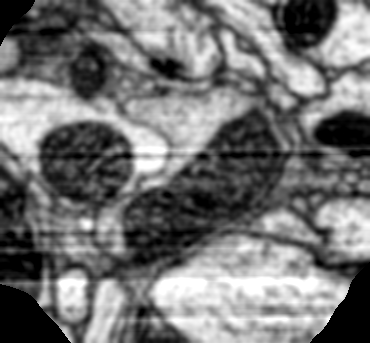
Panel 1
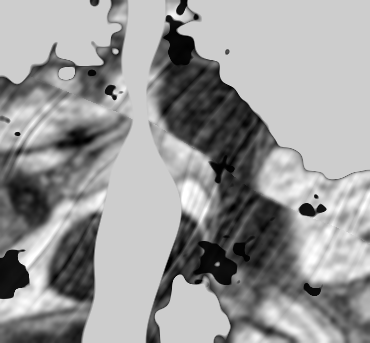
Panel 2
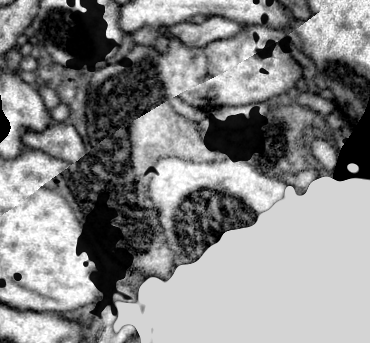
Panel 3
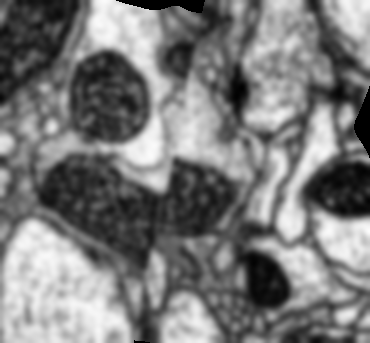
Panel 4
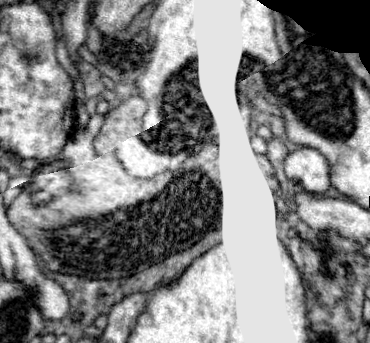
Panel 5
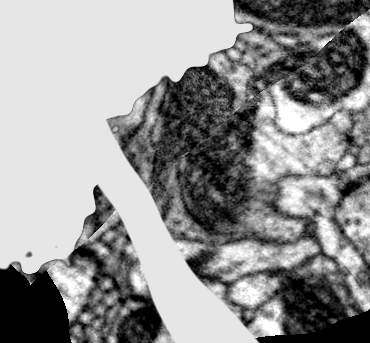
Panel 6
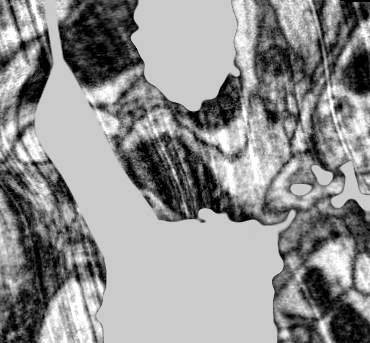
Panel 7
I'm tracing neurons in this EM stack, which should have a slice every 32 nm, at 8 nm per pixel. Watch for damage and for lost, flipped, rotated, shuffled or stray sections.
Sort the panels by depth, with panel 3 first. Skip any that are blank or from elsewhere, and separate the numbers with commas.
3, 2, 1, 4, 5, 6, 7

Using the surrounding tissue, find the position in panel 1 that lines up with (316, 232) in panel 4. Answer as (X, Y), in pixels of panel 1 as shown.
(332, 65)

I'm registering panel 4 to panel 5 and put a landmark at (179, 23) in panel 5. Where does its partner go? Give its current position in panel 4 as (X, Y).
(133, 23)

